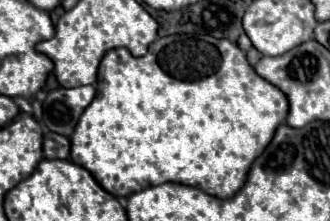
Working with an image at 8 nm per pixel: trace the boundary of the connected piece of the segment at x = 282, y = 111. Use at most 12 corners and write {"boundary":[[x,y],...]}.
{"boundary":[[236,43],[104,55],[70,159],[228,199],[286,115]]}

